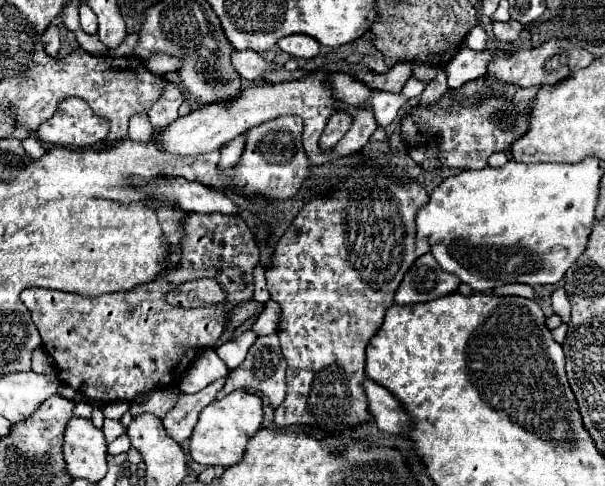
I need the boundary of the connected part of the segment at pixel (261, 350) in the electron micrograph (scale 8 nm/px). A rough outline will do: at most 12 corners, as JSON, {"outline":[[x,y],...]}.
{"outline":[[278,335],[258,337],[216,399],[262,391],[274,407],[286,393]]}

